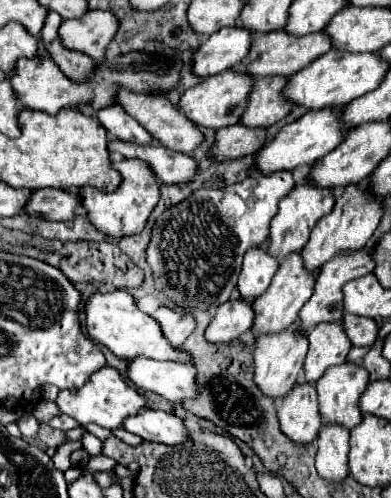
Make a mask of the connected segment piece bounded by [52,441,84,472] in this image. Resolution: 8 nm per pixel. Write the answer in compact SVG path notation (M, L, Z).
M68 441L68 443L58 446L55 455L52 457L54 466L65 472L70 468L70 455L74 450L84 449L80 441Z

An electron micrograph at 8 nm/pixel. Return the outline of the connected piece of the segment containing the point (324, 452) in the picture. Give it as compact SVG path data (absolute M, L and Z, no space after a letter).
M324 423L318 433L316 469L328 481L340 481L348 475L348 437L350 431L338 423Z

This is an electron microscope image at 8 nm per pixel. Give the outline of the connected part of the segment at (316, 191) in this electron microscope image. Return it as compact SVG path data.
M308 177L304 179L302 185L296 185L288 195L284 195L278 203L278 213L270 225L270 241L268 249L270 255L284 259L292 251L300 251L302 245L306 245L312 227L320 217L330 213L334 207L334 195L330 187L316 187Z

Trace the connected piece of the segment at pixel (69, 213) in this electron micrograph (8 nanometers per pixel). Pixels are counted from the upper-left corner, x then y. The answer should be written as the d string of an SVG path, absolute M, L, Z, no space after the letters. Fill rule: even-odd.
M38 189L32 193L24 211L48 221L70 221L76 217L78 207L82 207L80 195L62 189Z

